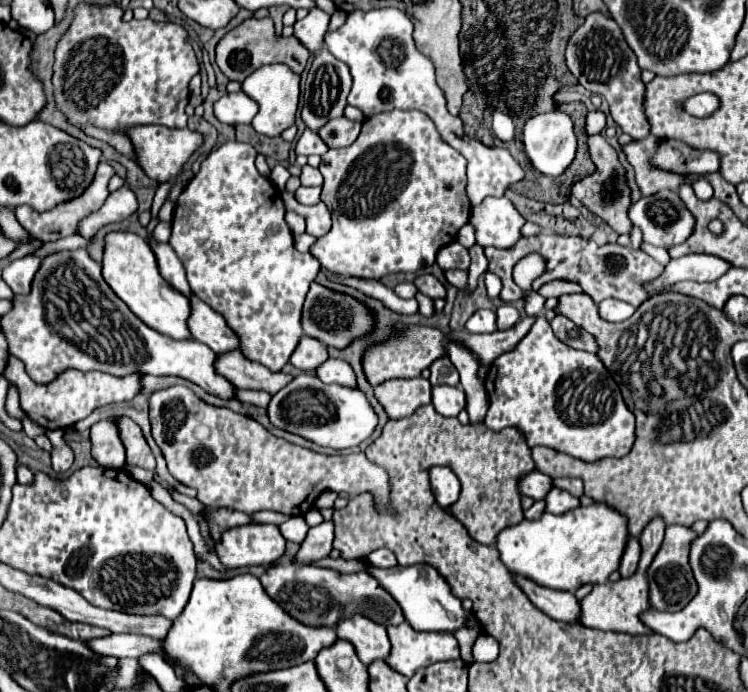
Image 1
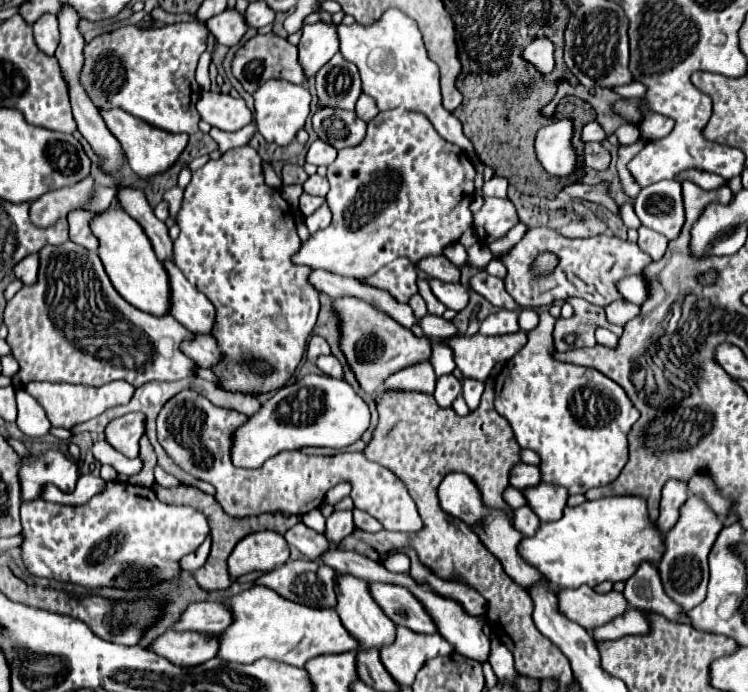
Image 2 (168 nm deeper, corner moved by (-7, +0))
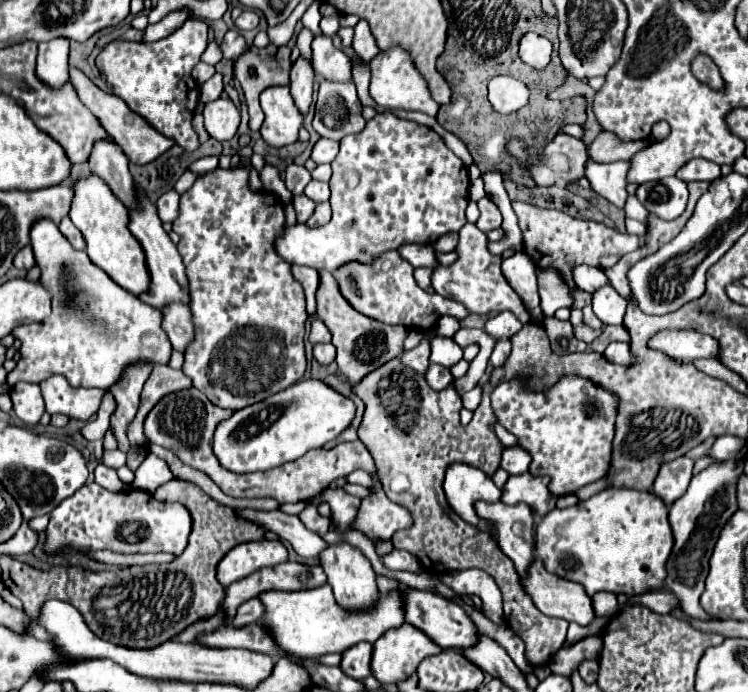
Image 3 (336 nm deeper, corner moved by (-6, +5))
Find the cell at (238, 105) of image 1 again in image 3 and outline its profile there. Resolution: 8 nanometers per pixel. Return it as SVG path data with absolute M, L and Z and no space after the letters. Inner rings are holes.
M218 98L204 104L204 126L208 134L220 142L230 140L240 124L240 112L230 98Z

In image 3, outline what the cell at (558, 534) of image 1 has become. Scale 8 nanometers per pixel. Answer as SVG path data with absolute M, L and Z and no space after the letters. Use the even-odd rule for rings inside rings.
M606 488L590 500L578 502L570 508L550 510L536 526L536 554L544 562L544 568L560 578L580 582L590 596L600 590L624 592L628 596L642 594L650 588L660 588L666 578L664 564L670 556L674 538L668 524L668 508L652 492Z

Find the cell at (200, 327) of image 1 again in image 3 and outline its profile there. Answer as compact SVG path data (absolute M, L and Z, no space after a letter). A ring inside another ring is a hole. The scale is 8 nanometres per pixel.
M140 194L140 208L130 212L130 226L128 228L138 238L138 242L144 246L144 254L146 254L146 260L148 260L148 270L150 270L150 276L152 276L150 290L140 294L140 300L148 302L154 308L164 308L164 306L168 306L168 302L188 304L190 302L190 298L188 298L188 278L186 278L186 272L184 272L182 258L180 258L176 246L172 244L170 236L164 232L162 222L156 214L156 206L150 204L144 194Z

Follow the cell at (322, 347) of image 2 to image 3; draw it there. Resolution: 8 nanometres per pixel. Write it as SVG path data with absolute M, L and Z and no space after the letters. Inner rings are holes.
M314 320L310 326L310 334L308 334L310 344L320 344L320 342L330 342L330 332L324 326L322 320Z

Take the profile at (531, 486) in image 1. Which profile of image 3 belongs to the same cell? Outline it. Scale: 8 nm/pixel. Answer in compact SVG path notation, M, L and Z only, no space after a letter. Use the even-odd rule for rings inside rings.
M514 446L514 448L504 448L502 452L502 464L500 464L508 474L524 474L530 470L530 454L520 448L520 446Z

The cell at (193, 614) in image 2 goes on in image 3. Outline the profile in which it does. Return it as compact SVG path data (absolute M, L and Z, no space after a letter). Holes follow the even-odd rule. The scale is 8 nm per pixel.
M252 598L252 600L248 600L248 602L244 602L244 604L238 606L238 610L236 610L234 618L230 620L230 624L236 626L236 628L252 624L252 622L256 622L262 616L262 612L264 612L264 608L262 608L260 600Z

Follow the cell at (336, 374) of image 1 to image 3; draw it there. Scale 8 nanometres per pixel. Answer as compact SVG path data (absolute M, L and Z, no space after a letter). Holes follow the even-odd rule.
M316 344L314 346L314 358L320 364L328 366L328 364L332 364L336 360L336 348L332 344Z

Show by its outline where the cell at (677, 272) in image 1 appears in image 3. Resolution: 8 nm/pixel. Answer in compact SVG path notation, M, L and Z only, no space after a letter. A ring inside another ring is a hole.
M592 266L574 268L574 282L580 290L590 292L590 294L596 292L600 286L610 286L608 276L600 268L592 268Z

